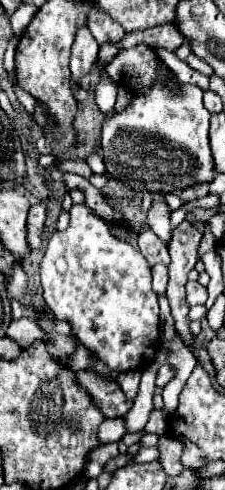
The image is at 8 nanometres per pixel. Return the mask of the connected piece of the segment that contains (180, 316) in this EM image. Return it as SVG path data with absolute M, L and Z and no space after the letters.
M182 221L174 231L172 231L172 239L168 243L170 249L170 257L172 263L168 265L170 269L170 281L168 281L168 291L166 297L170 301L172 307L172 317L174 317L174 325L176 325L176 333L178 337L186 343L186 347L190 347L192 351L194 347L194 335L190 331L190 319L188 319L188 303L186 303L186 291L184 285L188 281L188 273L190 269L196 265L198 261L198 243L202 239L202 233L198 231L196 223L192 221Z

